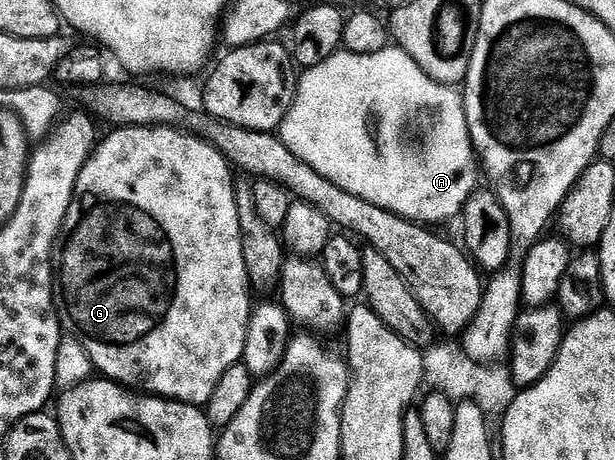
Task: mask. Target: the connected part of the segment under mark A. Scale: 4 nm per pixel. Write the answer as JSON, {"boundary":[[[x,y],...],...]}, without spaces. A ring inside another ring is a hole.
{"boundary":[[[396,46],[379,50],[379,54],[351,54],[339,50],[331,58],[327,58],[327,62],[319,62],[319,66],[304,69],[297,82],[297,97],[293,100],[293,105],[285,116],[285,121],[281,123],[279,135],[287,146],[287,150],[291,150],[291,154],[295,154],[300,160],[307,162],[307,166],[311,166],[316,172],[323,174],[323,178],[333,180],[335,186],[339,186],[375,206],[386,208],[388,212],[394,212],[405,220],[412,220],[414,224],[437,226],[433,224],[453,220],[456,216],[458,219],[464,213],[467,198],[471,198],[471,194],[478,187],[479,160],[475,155],[473,139],[469,137],[464,95],[452,84],[435,82],[406,52]]]}

